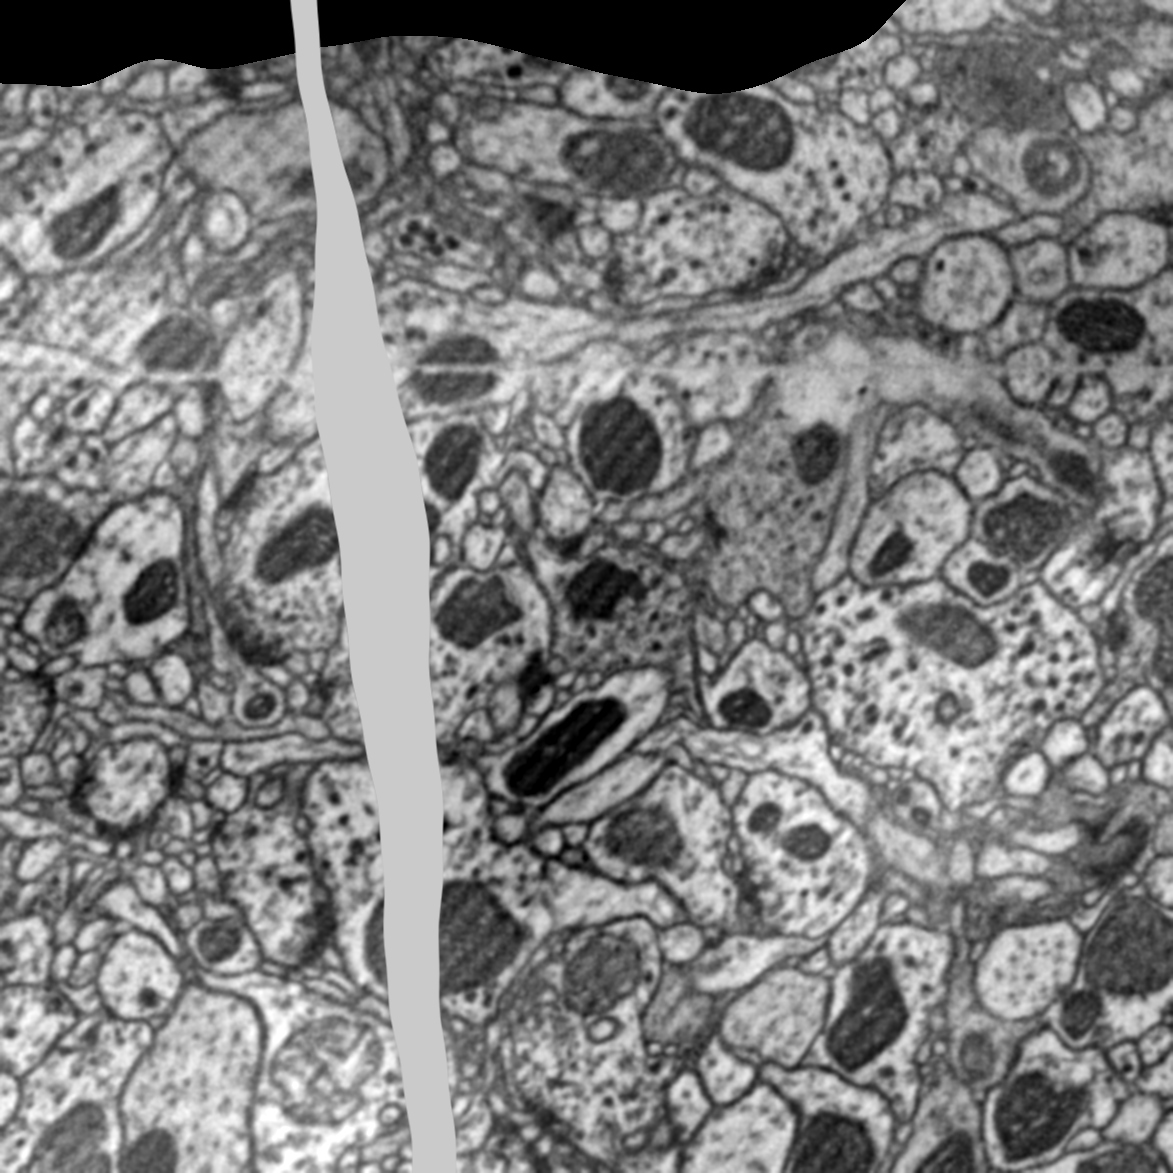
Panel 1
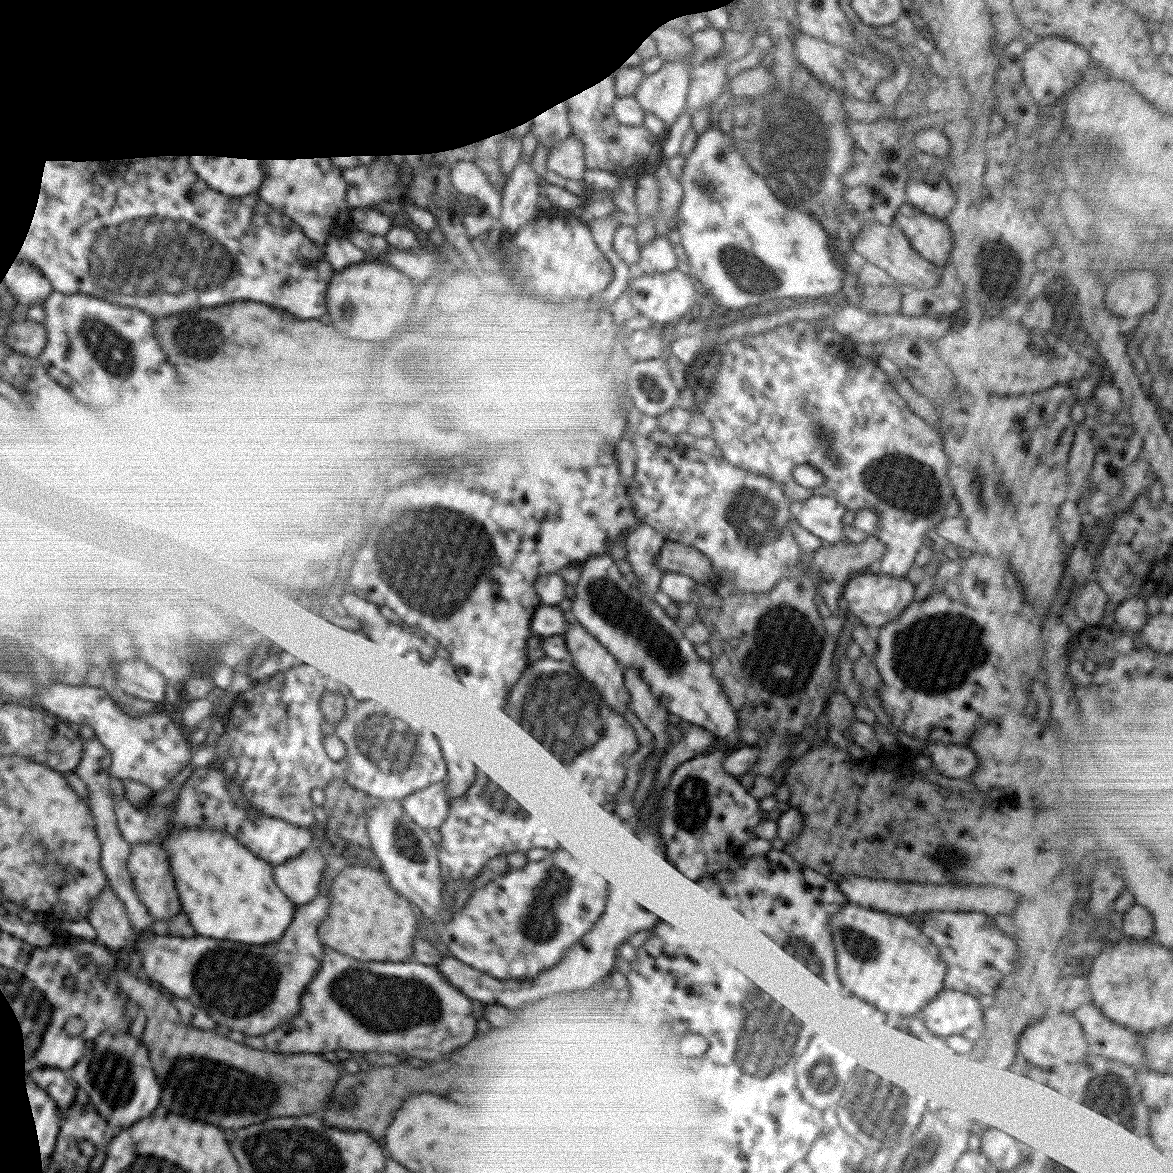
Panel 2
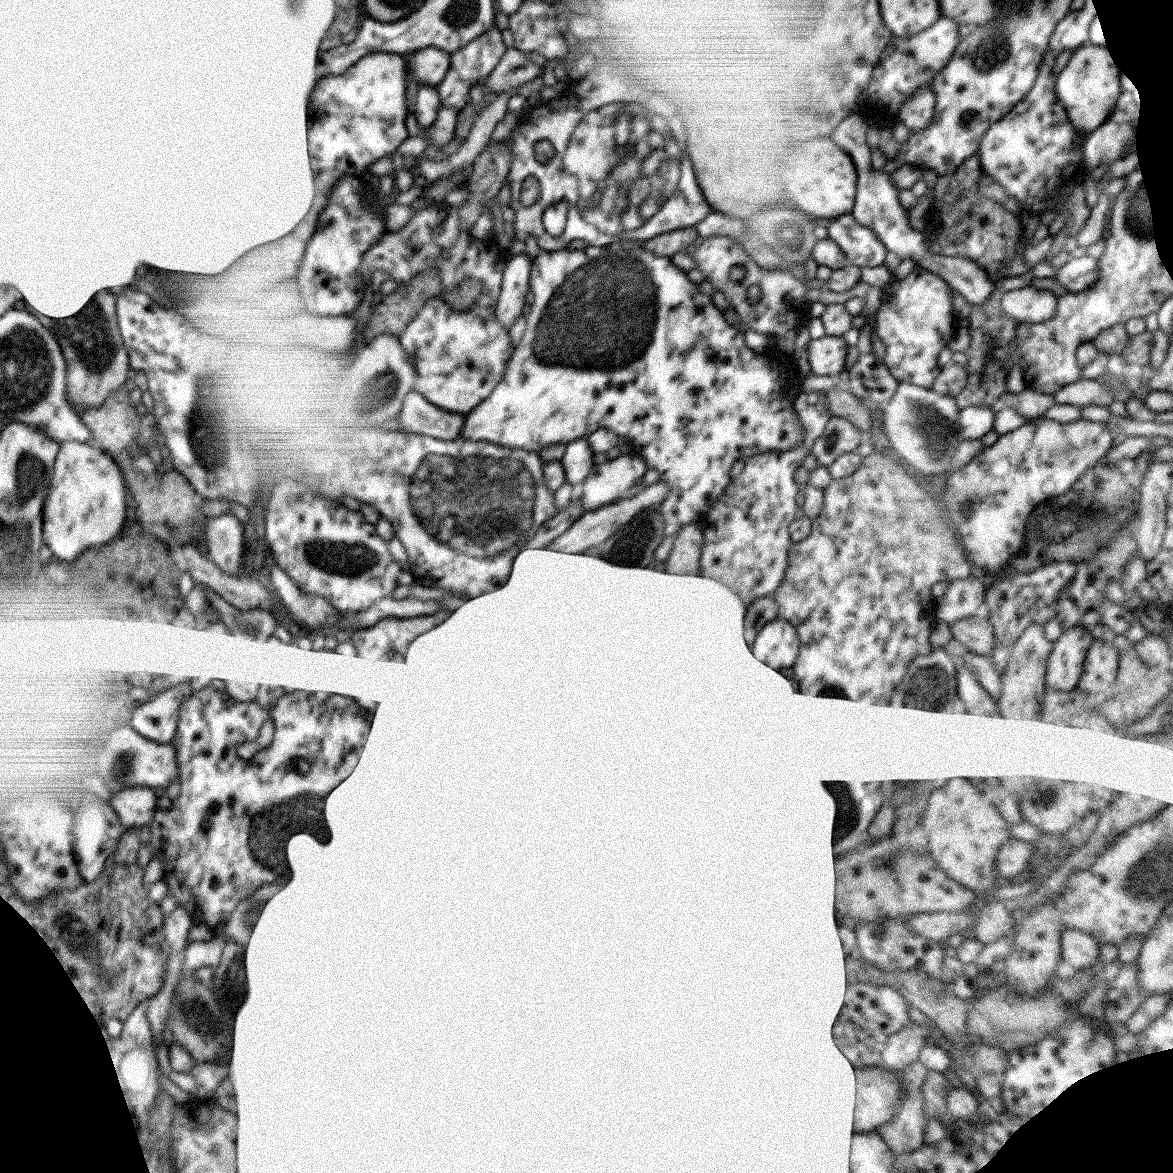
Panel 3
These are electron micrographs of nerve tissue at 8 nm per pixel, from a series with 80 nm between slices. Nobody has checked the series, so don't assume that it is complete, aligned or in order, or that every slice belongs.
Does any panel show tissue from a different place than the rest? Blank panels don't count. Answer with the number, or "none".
none

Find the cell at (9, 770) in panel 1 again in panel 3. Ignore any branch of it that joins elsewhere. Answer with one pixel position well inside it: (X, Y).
(1076, 277)

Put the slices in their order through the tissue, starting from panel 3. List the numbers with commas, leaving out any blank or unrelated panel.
3, 2, 1

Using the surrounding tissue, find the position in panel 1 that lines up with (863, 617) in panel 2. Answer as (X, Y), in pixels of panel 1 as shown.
(578, 511)

